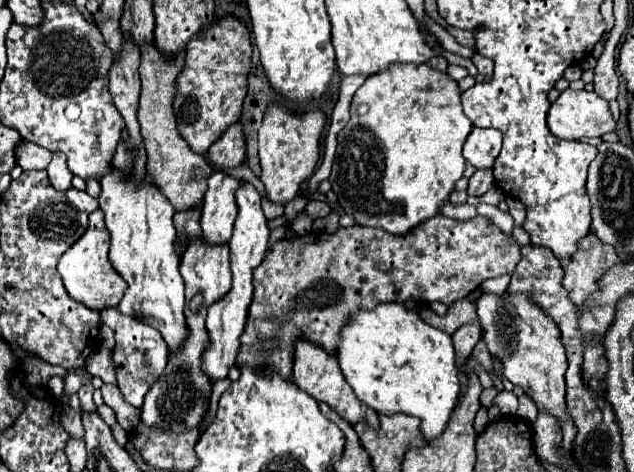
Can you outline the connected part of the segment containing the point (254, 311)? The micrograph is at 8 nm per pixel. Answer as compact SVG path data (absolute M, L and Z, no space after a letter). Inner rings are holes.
M436 215L408 231L406 235L392 235L376 227L340 227L334 233L306 233L294 239L282 239L270 245L258 269L254 269L254 299L250 305L246 329L242 333L242 347L238 353L238 367L266 367L292 379L292 345L296 339L316 341L324 351L336 353L338 331L348 315L360 307L374 307L386 301L408 301L420 297L424 303L440 301L452 305L464 299L482 281L514 273L520 261L520 245L502 233L488 217L476 215L468 221Z

